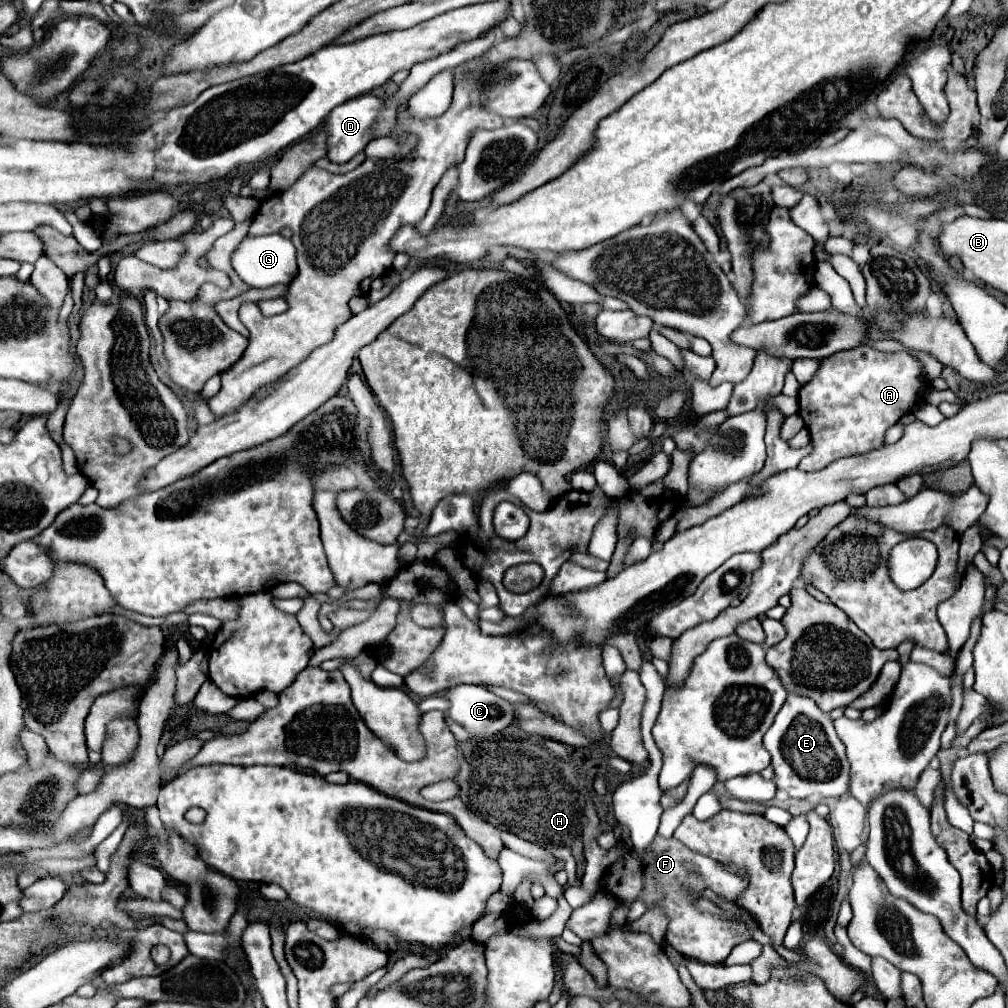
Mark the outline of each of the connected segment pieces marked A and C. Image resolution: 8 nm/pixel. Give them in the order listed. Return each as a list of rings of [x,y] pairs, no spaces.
[[[859,346],[819,360],[815,376],[799,390],[799,414],[813,434],[813,452],[797,468],[817,472],[839,458],[881,448],[885,432],[925,400],[927,388],[921,360],[907,352],[879,352],[871,346]]]
[[[459,684],[445,696],[451,702],[447,714],[475,738],[491,736],[515,720],[515,706],[485,686]]]

